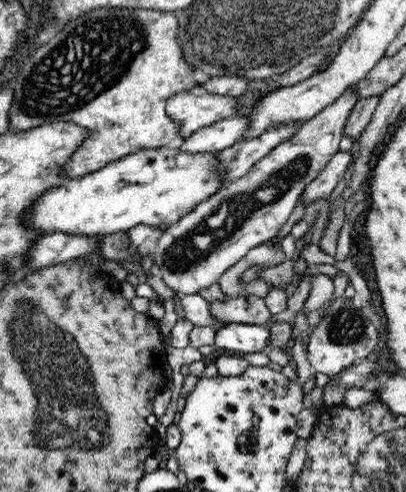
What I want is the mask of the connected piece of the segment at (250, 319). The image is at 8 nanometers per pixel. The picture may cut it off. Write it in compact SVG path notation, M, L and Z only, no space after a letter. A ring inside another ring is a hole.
M260 297L216 299L210 303L210 312L216 320L226 323L247 323L250 325L264 325L272 319L272 312L268 310L266 302Z

